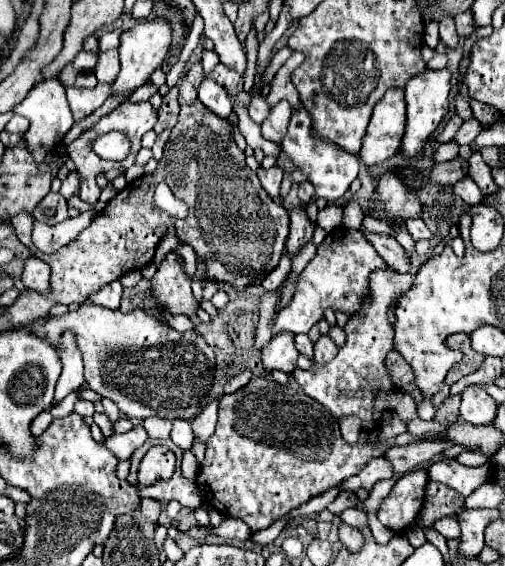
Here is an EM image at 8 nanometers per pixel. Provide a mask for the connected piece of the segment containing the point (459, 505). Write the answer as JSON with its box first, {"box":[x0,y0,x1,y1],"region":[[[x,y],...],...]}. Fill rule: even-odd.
{"box":[415,481,463,527],"region":[[[429,481],[427,489],[425,489],[425,503],[423,503],[423,511],[419,515],[419,519],[415,521],[419,527],[433,527],[433,523],[441,517],[459,513],[463,509],[463,497],[449,489],[443,483],[437,481]]]}

